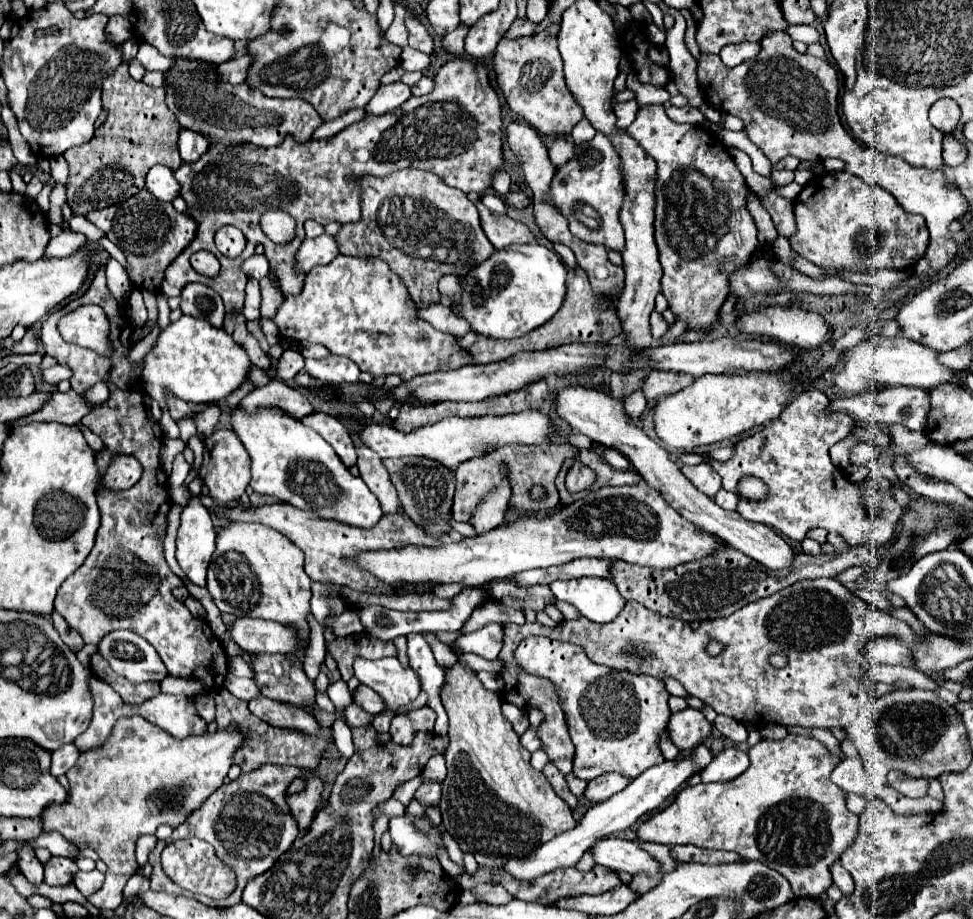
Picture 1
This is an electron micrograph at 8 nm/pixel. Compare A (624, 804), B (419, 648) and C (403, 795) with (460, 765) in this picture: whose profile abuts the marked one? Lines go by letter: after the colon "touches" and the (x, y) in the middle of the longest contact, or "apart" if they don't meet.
A: touches (539, 847)
B: touches (445, 712)
C: apart

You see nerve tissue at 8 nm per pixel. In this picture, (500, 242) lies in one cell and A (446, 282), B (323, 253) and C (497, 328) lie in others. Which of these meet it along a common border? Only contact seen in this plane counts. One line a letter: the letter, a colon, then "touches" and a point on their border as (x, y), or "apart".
A: apart
B: apart
C: touches (515, 244)

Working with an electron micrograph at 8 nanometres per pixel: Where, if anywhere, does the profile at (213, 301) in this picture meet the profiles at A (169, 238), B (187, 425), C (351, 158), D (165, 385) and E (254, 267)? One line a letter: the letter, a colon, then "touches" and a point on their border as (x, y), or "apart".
A: apart
B: apart
C: touches (208, 287)
D: touches (203, 320)
E: apart

